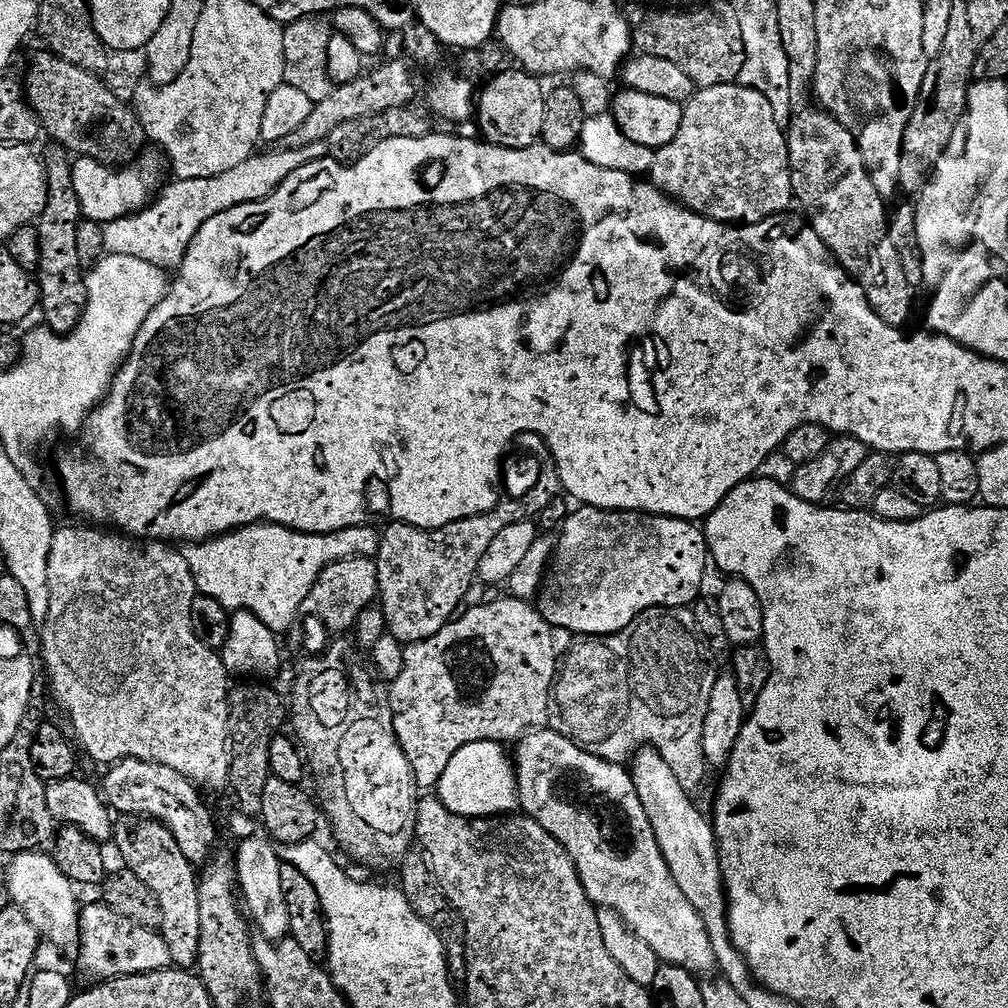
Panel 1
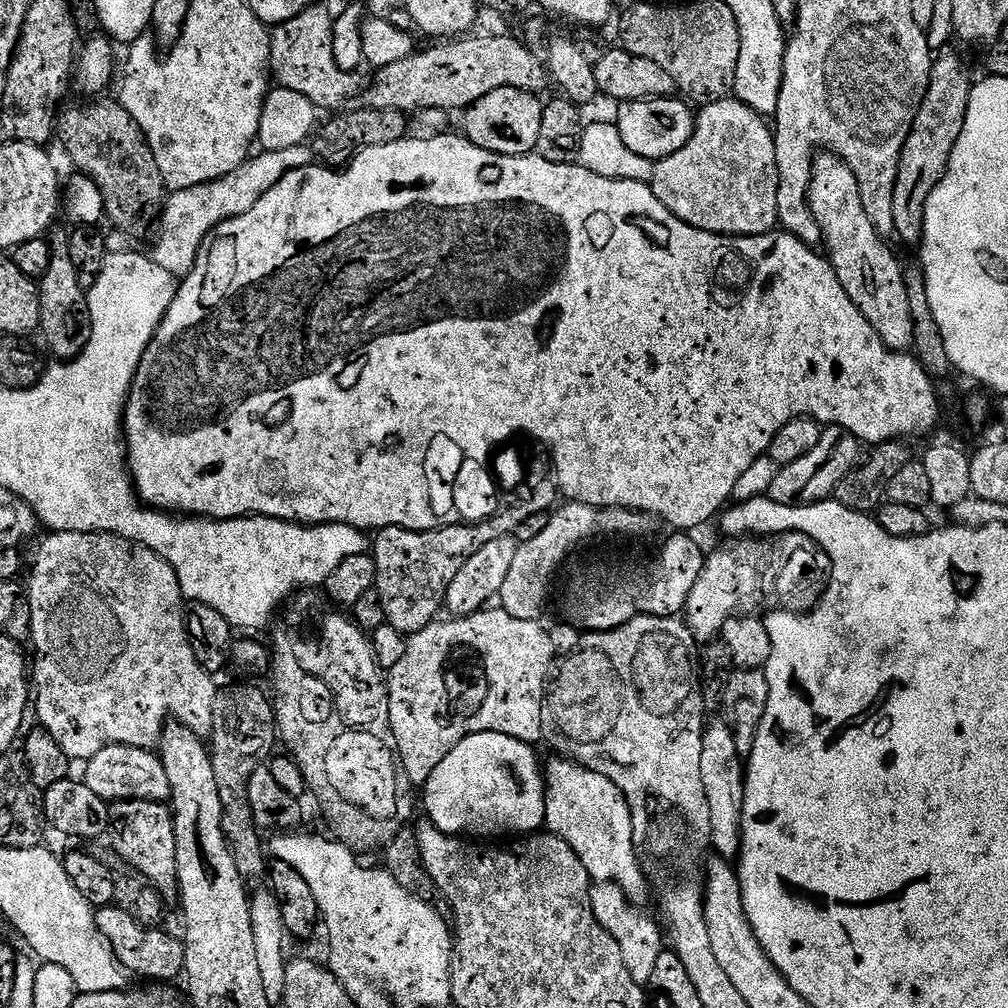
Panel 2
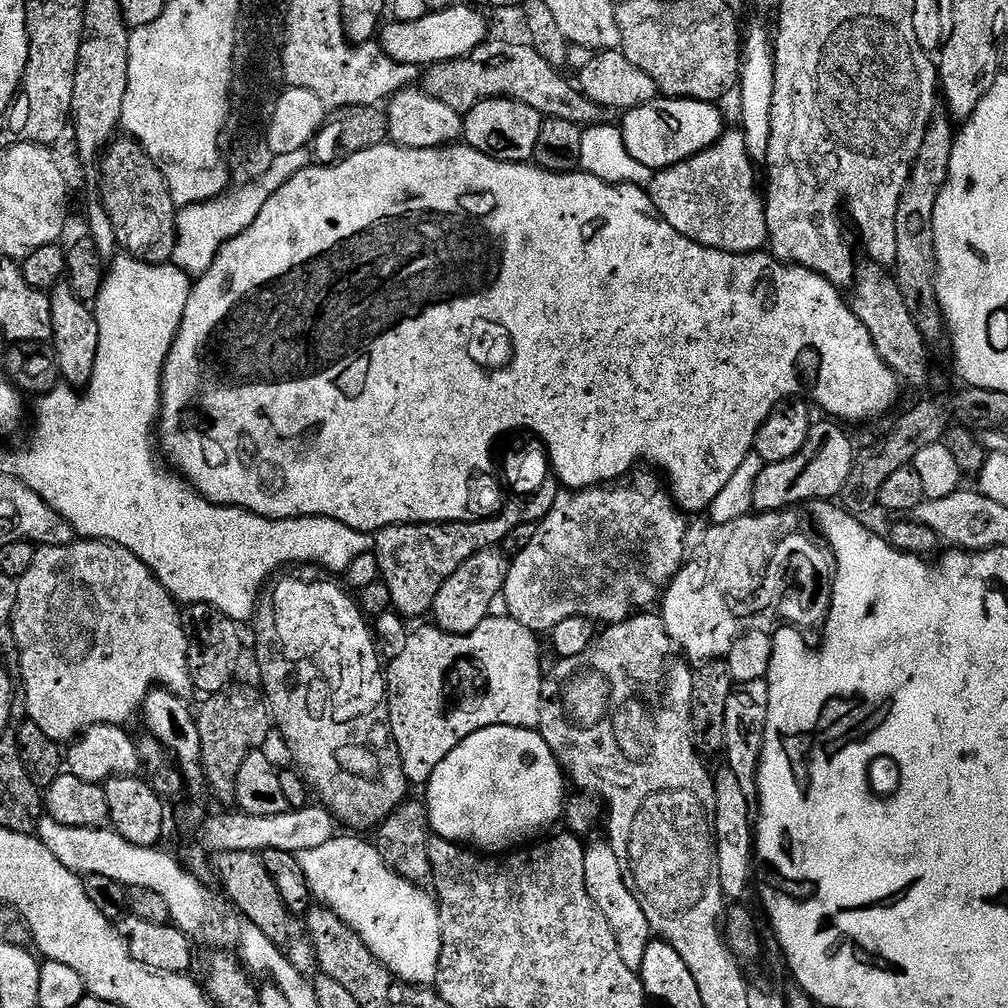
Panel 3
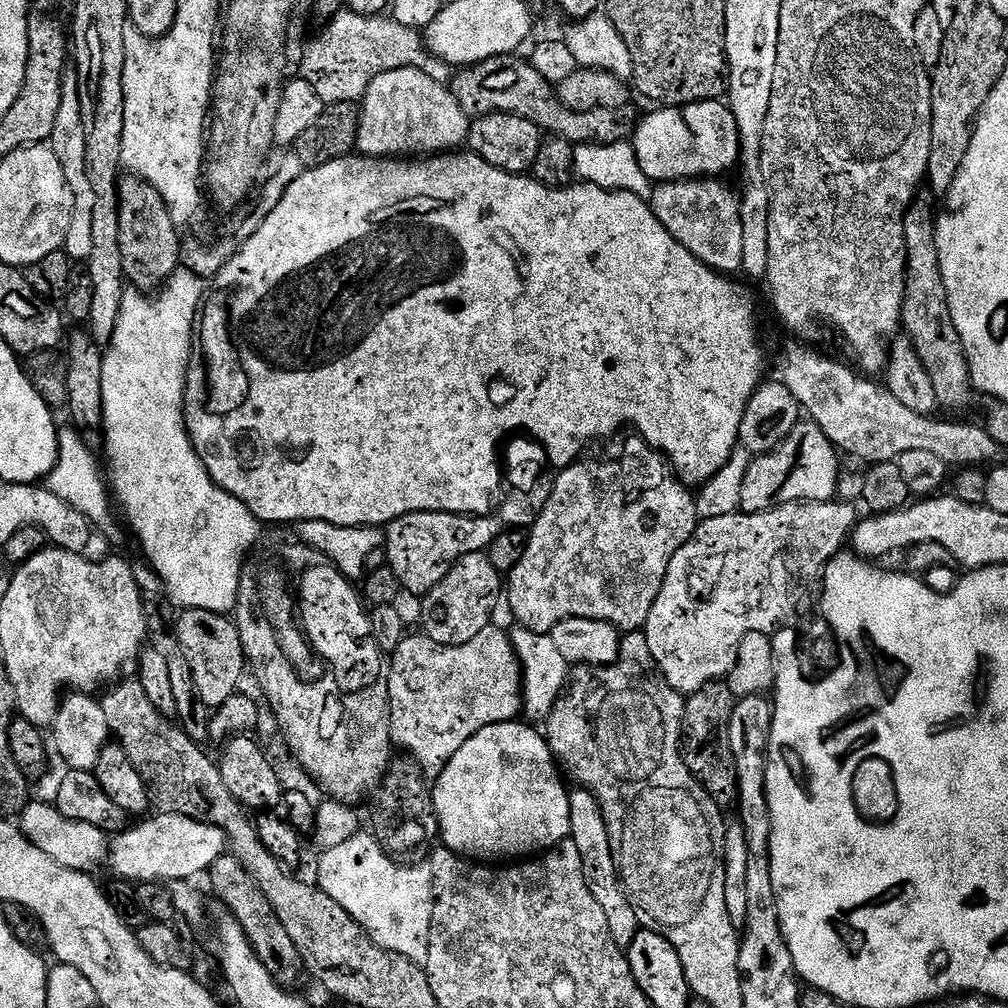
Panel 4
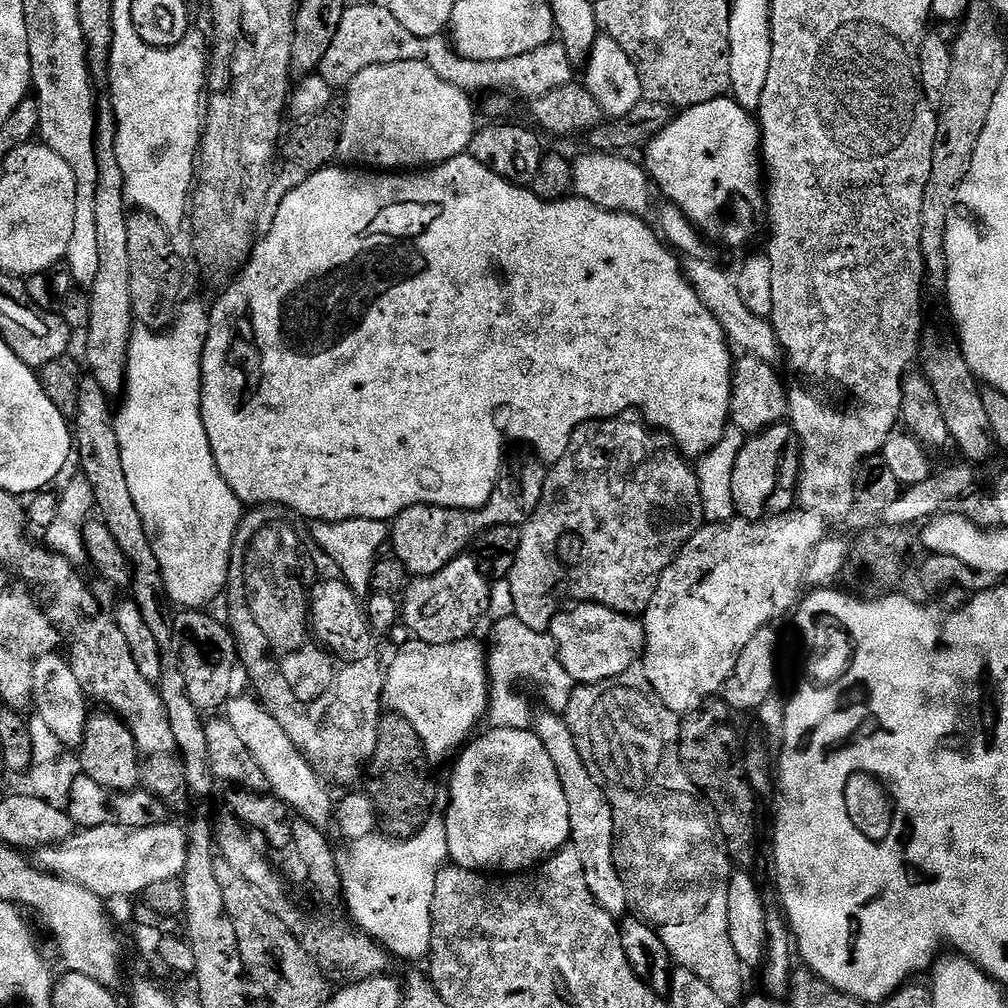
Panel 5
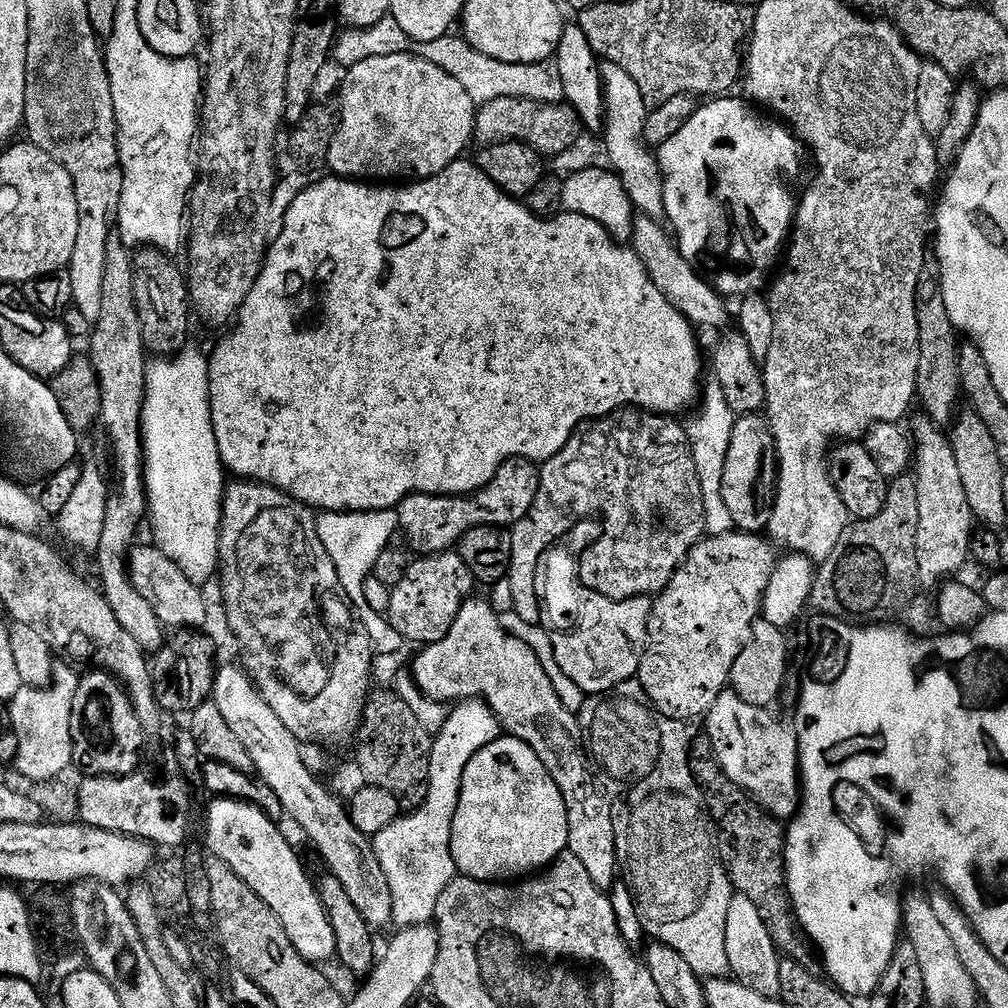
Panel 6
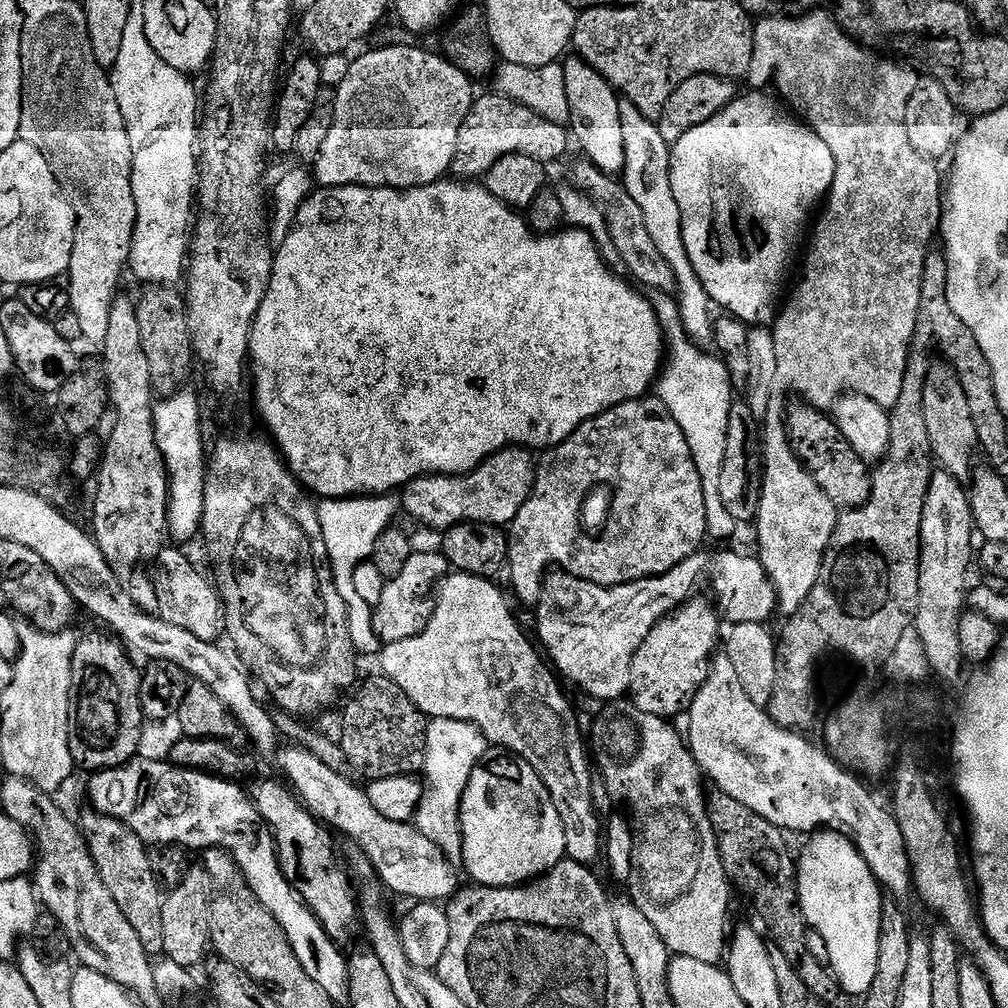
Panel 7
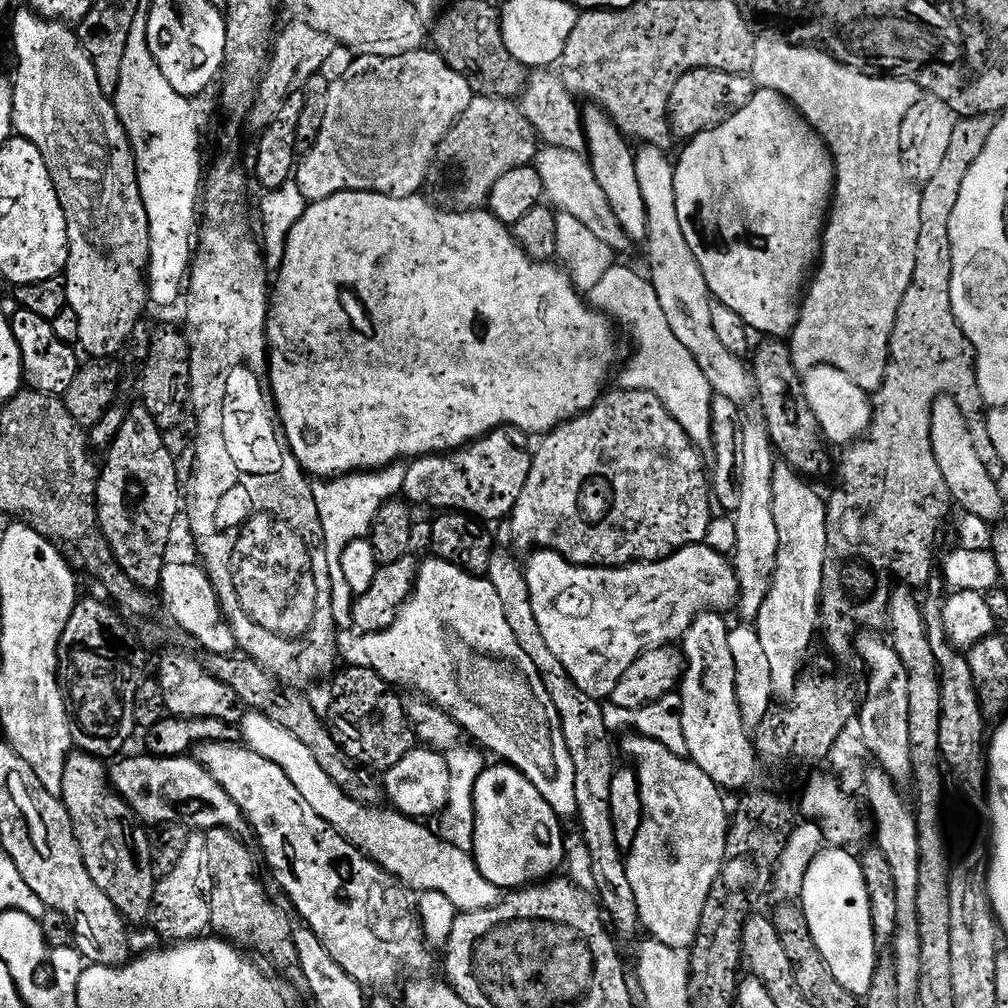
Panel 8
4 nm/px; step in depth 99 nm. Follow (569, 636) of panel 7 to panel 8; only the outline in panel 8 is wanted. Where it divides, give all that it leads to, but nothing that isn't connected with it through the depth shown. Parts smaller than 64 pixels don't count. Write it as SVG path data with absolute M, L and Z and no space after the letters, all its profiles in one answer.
M706 543L686 545L682 550L678 550L673 556L667 556L664 560L625 564L623 568L588 568L584 564L572 564L564 556L559 556L558 553L551 550L536 550L529 556L532 557L529 558L528 564L526 560L524 577L530 588L530 606L534 606L534 618L538 618L538 630L542 630L542 638L546 638L546 646L550 646L554 658L558 658L558 662L562 662L566 674L570 674L570 678L578 686L578 690L597 698L611 697L614 686L618 686L622 674L626 674L626 670L630 670L630 666L634 666L634 662L643 652L648 652L651 648L672 646L683 641L686 630L701 612L728 614L731 608L733 611L737 607L740 599L736 569L732 567L729 557L725 553L710 550L710 546Z

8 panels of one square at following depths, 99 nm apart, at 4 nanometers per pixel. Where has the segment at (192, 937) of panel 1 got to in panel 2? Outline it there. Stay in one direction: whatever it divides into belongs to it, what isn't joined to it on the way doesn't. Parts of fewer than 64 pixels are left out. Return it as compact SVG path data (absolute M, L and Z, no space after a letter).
M118 800L109 803L108 819L113 850L122 859L128 860L134 867L131 869L156 887L165 902L175 901L180 890L180 882L176 822L171 807L158 800Z

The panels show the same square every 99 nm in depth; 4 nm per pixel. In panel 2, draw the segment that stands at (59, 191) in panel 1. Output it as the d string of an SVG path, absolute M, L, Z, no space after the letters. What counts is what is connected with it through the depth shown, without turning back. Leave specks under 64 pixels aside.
M53 231L50 236L52 257L46 274L38 281L40 289L40 327L44 332L44 340L60 362L75 360L86 350L92 333L92 319L88 305L88 293L82 283L79 270L74 266L74 258L70 258L69 233Z

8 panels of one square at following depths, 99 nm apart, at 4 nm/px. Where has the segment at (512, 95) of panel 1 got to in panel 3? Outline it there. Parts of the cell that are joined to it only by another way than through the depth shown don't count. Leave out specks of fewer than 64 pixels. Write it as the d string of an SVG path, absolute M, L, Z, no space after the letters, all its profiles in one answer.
M495 96L478 102L469 112L463 113L463 143L496 160L528 162L536 155L538 134L542 130L545 117L534 106L526 106L521 100L511 100L505 96Z

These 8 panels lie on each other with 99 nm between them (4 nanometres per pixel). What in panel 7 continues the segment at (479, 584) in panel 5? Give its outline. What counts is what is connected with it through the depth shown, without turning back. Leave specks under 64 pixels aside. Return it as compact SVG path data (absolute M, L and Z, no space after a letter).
M413 551L410 562L406 562L405 568L393 580L385 583L382 590L382 602L378 602L373 607L372 621L381 645L402 642L426 630L432 617L436 586L449 575L449 572L450 565L443 551Z

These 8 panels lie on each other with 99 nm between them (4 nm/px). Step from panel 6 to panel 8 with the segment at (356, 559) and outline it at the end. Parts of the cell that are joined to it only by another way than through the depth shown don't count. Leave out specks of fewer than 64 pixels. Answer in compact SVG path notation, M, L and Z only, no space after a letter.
M401 462L398 464L391 464L385 468L379 468L376 472L353 472L350 476L324 478L319 482L312 484L314 502L318 506L318 518L320 519L322 534L324 535L326 562L328 563L328 569L330 570L332 609L334 610L334 622L336 623L337 629L344 630L344 628L351 629L353 627L352 605L354 603L354 597L349 584L346 583L346 573L342 571L342 554L346 550L346 546L350 546L350 542L365 539L372 531L372 523L378 514L378 510L382 510L382 506L386 502L397 499L397 497L403 493L407 469L408 464Z

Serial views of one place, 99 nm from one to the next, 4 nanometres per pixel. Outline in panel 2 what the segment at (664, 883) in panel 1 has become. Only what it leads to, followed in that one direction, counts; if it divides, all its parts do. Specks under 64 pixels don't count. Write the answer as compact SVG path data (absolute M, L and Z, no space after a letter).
M556 758L543 765L544 782L546 791L544 801L546 802L546 814L544 823L547 831L553 836L560 836L578 854L582 866L586 866L589 877L596 882L611 882L625 892L633 904L640 906L645 902L648 892L650 896L650 880L644 877L644 868L640 865L641 853L638 851L638 841L634 838L634 826L632 825L632 811L625 802L624 796L602 774L594 770L584 768L574 760L567 758Z

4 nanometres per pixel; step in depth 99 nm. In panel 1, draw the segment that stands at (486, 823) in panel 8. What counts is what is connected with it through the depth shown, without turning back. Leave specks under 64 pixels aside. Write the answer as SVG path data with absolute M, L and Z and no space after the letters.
M494 740L470 742L470 746L462 746L454 758L450 758L450 766L446 766L438 785L438 799L444 803L446 810L471 820L503 818L515 813L520 808L520 787L516 785L516 765L503 743Z

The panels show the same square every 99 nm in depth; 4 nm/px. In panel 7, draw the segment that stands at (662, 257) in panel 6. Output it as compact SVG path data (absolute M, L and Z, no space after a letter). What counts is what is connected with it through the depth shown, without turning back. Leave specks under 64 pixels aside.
M583 158L577 160L577 164L572 168L571 183L579 192L585 192L594 202L594 206L598 206L610 230L610 238L614 238L616 256L628 267L627 275L637 285L645 284L645 286L640 285L645 289L671 293L676 287L674 272L670 270L670 264L666 262L666 258L658 254L658 246L654 246L654 241L650 239L650 234L646 230L646 222L642 222L642 209L638 207L638 202L630 198L630 194L617 177L607 176L589 160Z

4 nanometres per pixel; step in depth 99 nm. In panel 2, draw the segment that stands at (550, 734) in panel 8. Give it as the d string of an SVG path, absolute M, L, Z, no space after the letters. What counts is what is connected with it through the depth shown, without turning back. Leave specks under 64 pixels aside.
M596 882L590 888L590 906L594 910L594 918L618 942L618 950L622 950L622 962L626 962L626 970L630 970L630 978L641 986L651 985L658 958L666 950L666 932L656 925L652 916L647 916L643 907L637 906L619 886L611 882Z

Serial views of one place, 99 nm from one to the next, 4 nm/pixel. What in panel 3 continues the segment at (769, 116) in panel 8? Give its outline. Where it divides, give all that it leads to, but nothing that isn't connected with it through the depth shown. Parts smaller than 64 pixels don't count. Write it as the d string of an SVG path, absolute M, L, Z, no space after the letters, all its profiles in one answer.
M657 98L649 104L629 108L623 113L624 124L619 125L630 158L638 158L642 166L653 170L669 168L683 160L689 160L704 148L716 143L726 125L715 103L706 100L683 98Z

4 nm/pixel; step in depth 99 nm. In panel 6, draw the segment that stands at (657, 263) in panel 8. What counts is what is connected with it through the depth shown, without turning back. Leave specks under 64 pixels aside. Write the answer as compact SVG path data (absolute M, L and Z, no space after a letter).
M607 62L600 64L602 86L604 87L604 148L608 151L607 163L611 165L632 200L632 207L637 213L649 216L651 220L660 222L664 215L664 179L660 173L660 162L657 153L649 148L644 140L644 131L650 111L648 103L642 98L642 90L638 90L638 82L622 70L622 66L614 66Z

